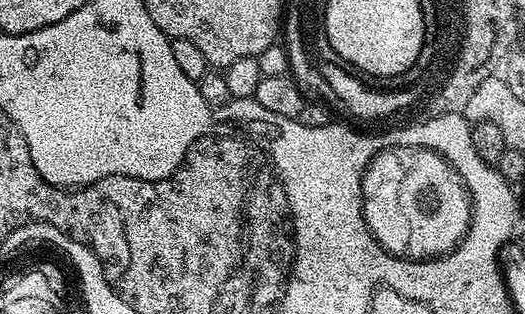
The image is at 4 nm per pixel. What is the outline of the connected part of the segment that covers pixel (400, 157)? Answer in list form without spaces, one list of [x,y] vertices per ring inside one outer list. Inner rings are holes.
[[[402,145],[381,151],[365,167],[360,190],[369,232],[387,252],[404,259],[432,259],[452,251],[465,239],[473,220],[472,200],[461,175],[430,148]]]

